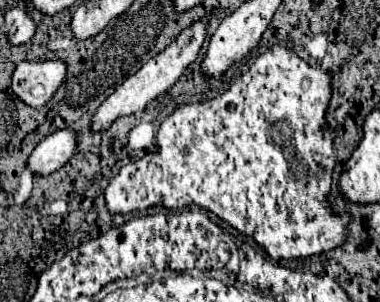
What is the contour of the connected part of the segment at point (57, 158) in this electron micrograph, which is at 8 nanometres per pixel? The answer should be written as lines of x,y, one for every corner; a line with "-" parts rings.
58,129
36,145
32,155
28,157
26,167
34,175
50,175
74,155
74,149
76,133
72,129

